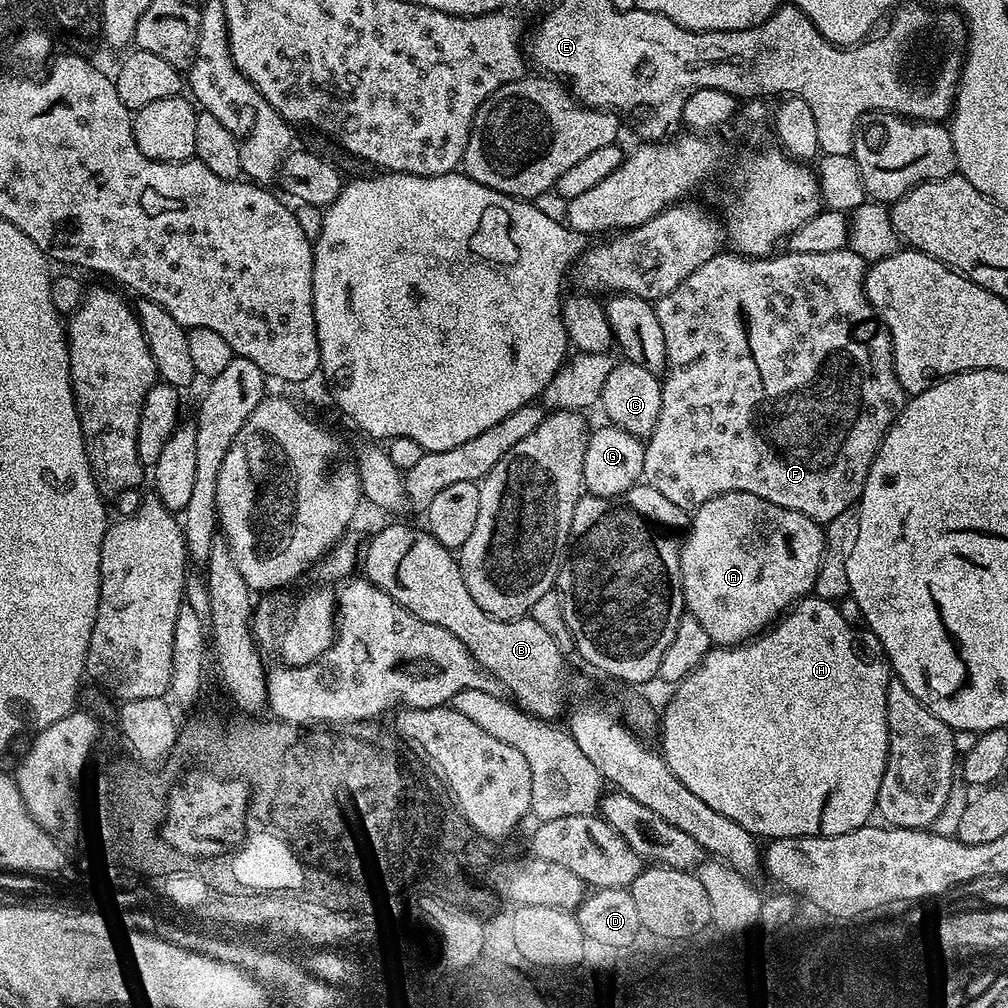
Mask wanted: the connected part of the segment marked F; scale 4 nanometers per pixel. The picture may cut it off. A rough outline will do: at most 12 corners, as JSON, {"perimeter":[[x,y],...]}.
{"perimeter":[[847,247],[655,301],[643,479],[826,526],[906,393]]}

